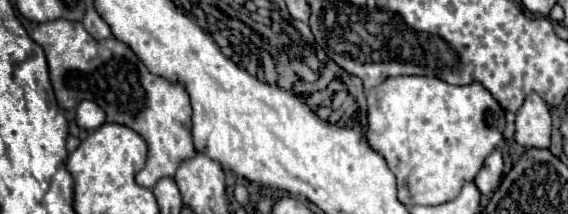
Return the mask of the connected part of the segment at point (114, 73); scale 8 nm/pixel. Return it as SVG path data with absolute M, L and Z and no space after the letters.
M65 18L43 22L31 32L31 38L45 50L51 84L63 110L67 110L67 98L77 104L81 100L95 100L107 112L109 122L125 124L143 136L149 152L143 170L135 176L141 186L153 188L159 178L173 176L183 158L191 158L191 154L195 154L191 138L191 104L181 82L169 82L151 74L141 58L113 36L101 42L93 40L81 22Z

